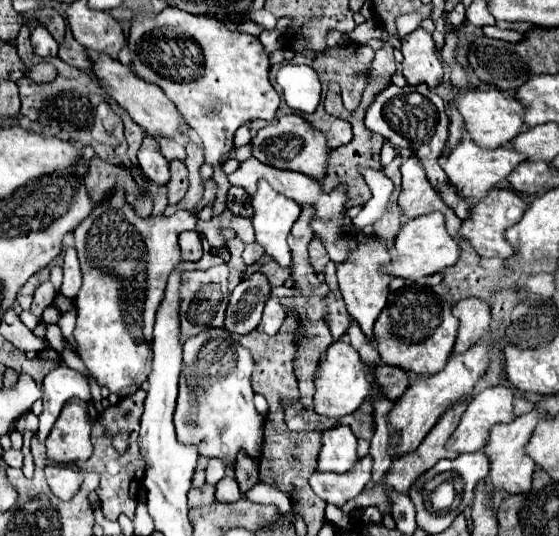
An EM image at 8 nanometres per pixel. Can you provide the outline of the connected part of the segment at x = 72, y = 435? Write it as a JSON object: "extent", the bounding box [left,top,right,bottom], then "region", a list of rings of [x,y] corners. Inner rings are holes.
{"extent":[46,399,92,463],"region":[[[82,399],[66,401],[58,423],[46,437],[48,459],[54,463],[76,463],[86,461],[92,455],[92,419],[88,405]]]}

